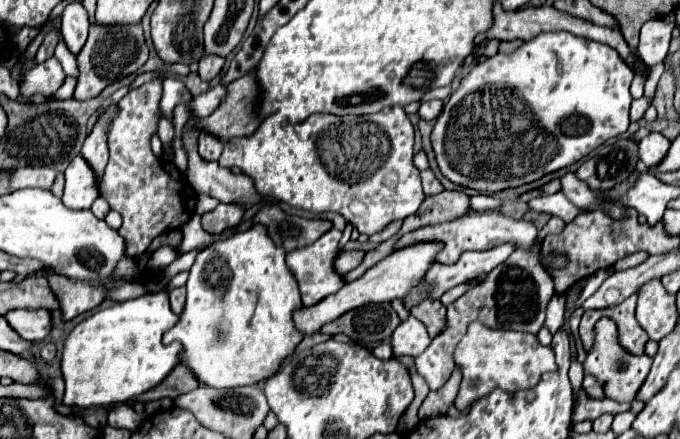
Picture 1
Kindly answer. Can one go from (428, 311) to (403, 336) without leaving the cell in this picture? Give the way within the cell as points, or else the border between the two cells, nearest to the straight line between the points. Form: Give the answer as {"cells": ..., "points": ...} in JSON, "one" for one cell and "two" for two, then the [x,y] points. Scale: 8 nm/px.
{"cells":"two","points":[[411,315],[415,315],[420,321],[423,321],[432,339]]}

